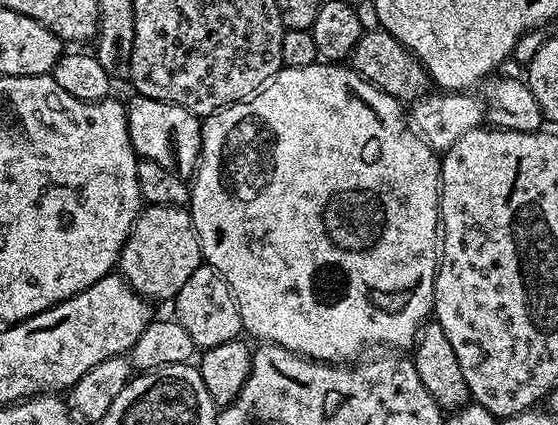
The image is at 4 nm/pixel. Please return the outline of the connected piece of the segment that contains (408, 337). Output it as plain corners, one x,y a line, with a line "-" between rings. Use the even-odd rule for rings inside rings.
320,61
313,65
305,65
305,69
293,69
284,67
283,70
275,74
274,79
263,88
262,91
252,95
250,99
244,99
242,103
234,103
231,107
223,107
215,111
212,115
206,116
202,120
201,126
201,153
199,154
199,165
195,169
195,174
189,183
189,210
191,220
195,226
195,232
199,238
199,244
203,250
203,258
206,266
217,269
221,277
231,287
233,297
237,301
237,309
241,313
243,331
251,334
253,338
259,339
263,343
275,343
278,347
289,349
295,355
304,355
306,359
317,359
321,363
334,363
336,365
347,365
358,360
359,355
366,347
379,347
383,349
399,349
395,347
414,348
417,336
424,323
428,322
435,305
435,268
439,261
441,250
441,228
439,225
439,164
440,156
436,151
420,139
411,130
408,120
405,118
404,104
395,99
389,93
377,89
369,81
365,81
350,66
340,65
335,61

